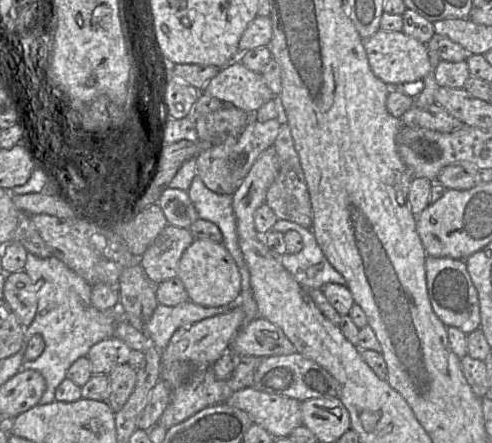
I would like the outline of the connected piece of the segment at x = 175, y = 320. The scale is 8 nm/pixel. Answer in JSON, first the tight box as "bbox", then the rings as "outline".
{"bbox":[147,300,232,351],"outline":[[[191,300],[176,306],[158,304],[147,324],[148,336],[157,349],[163,351],[177,330],[191,327],[203,319],[225,313],[232,307],[204,307]]]}

